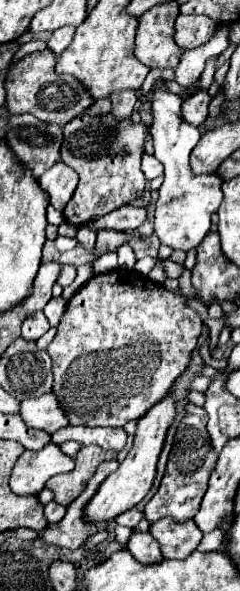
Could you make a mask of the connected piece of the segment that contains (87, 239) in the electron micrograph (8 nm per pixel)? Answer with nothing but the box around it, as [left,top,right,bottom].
[75,226,97,250]

